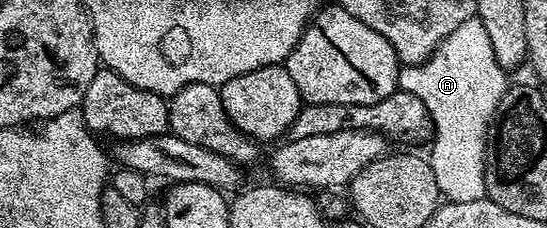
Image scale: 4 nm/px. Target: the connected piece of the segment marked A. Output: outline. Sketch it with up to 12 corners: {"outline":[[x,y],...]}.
{"outline":[[472,16],[400,69],[431,117],[448,202],[487,197],[487,129],[508,71]]}

